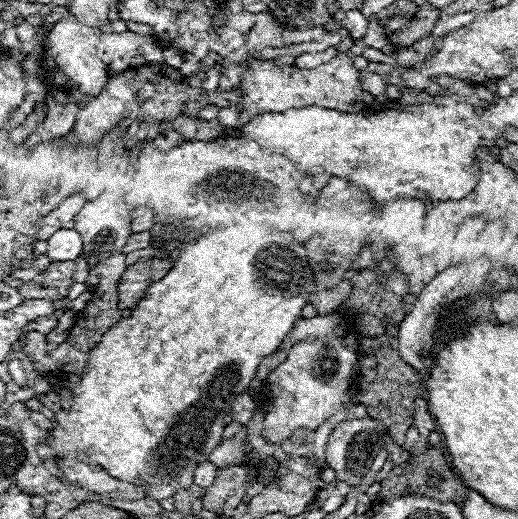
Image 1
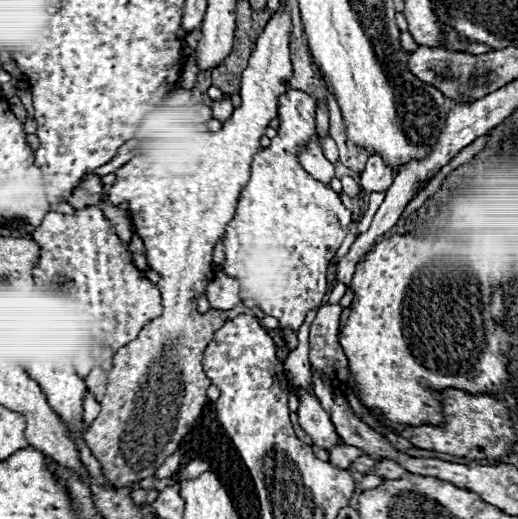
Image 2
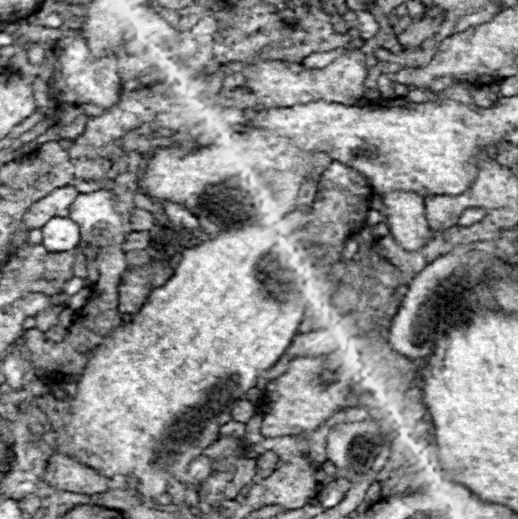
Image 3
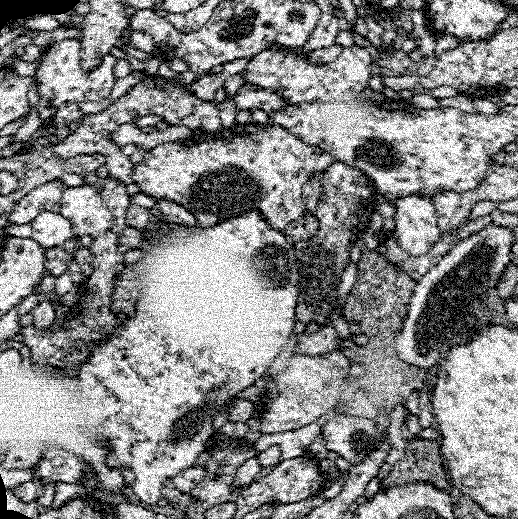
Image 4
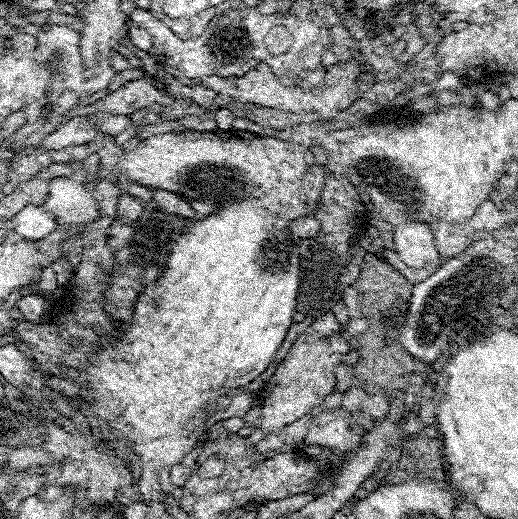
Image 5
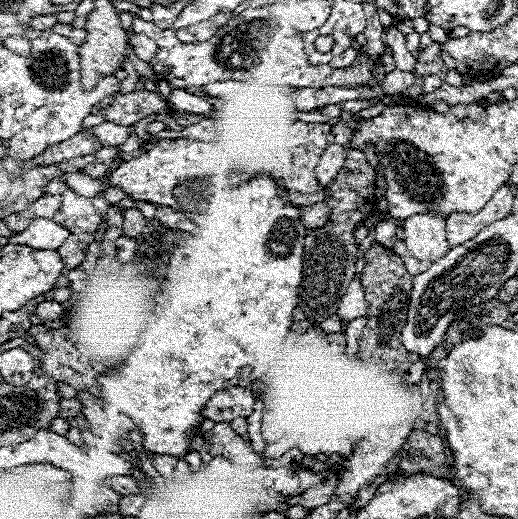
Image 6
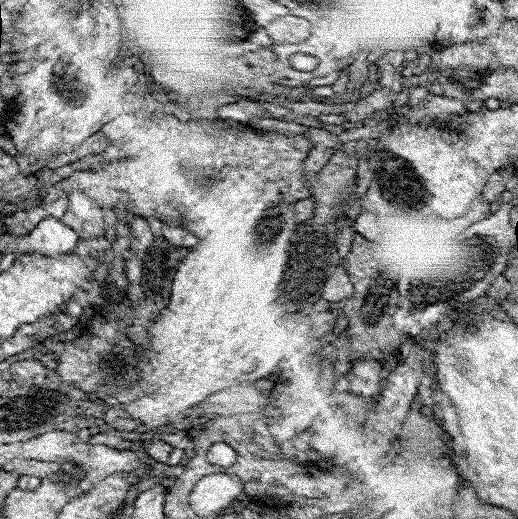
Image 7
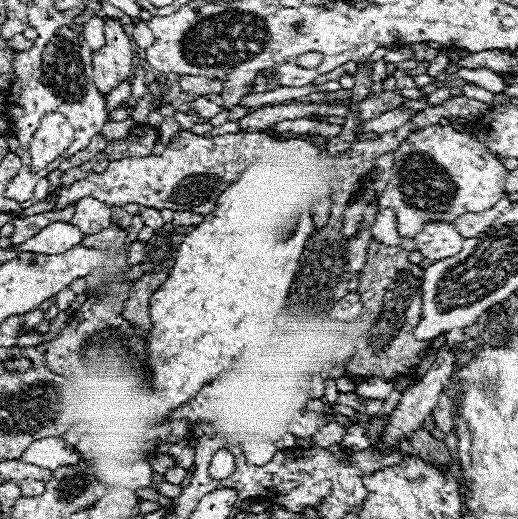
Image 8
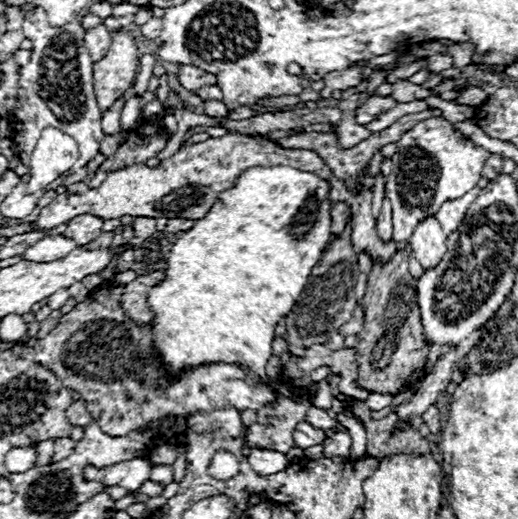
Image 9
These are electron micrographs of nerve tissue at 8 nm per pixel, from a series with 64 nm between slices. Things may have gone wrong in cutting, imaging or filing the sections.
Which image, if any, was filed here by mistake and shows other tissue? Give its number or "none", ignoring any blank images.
2

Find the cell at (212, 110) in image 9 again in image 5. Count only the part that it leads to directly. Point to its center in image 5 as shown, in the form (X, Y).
(185, 93)

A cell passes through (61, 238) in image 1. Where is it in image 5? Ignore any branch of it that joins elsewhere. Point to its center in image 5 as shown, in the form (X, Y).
(33, 223)

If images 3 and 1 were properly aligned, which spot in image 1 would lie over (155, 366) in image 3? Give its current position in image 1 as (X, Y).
(156, 360)

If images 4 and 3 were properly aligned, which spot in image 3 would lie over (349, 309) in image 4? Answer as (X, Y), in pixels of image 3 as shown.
(341, 298)

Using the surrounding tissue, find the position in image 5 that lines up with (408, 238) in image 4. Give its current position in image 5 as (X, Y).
(405, 251)

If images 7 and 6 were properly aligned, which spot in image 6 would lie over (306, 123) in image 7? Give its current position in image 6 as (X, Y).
(326, 112)

